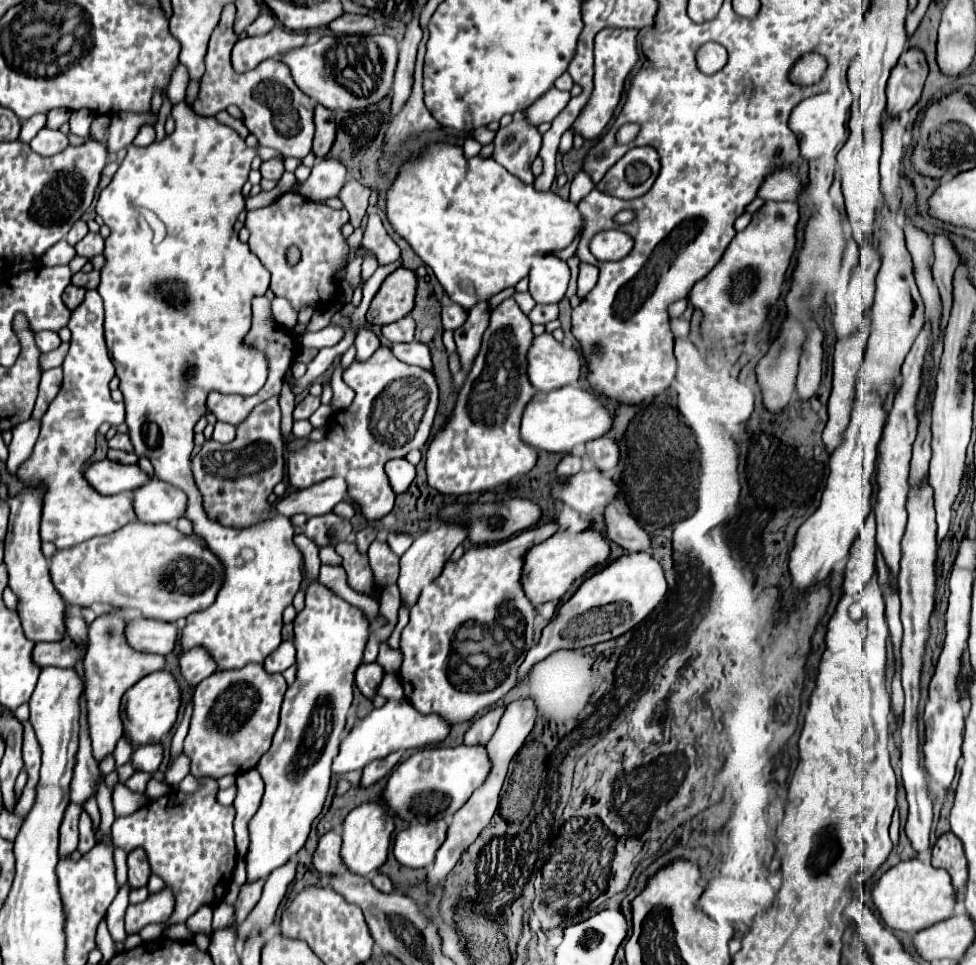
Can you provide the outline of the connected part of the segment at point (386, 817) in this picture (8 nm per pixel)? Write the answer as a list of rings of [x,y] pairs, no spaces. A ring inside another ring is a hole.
[[[371,800],[351,810],[343,824],[343,848],[341,848],[341,856],[345,860],[347,870],[367,876],[377,868],[381,868],[389,856],[393,832],[395,832],[395,816],[387,812],[387,808],[381,802]]]

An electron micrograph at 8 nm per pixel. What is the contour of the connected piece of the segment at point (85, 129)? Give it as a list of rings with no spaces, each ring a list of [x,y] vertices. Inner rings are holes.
[[[77,110],[73,112],[69,119],[70,132],[77,136],[87,136],[89,134],[89,122],[93,120],[93,112],[89,110]]]

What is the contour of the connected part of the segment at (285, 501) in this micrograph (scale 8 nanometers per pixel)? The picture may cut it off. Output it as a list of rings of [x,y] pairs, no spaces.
[[[327,478],[305,490],[297,490],[283,496],[277,502],[277,506],[273,506],[273,512],[283,514],[287,518],[301,512],[307,516],[319,516],[331,512],[345,498],[347,498],[347,484],[337,478]]]

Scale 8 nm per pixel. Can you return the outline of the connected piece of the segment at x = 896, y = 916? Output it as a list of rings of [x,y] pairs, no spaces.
[[[913,858],[899,862],[877,880],[873,888],[873,902],[889,928],[897,932],[917,934],[921,932],[921,928],[929,928],[929,924],[937,924],[953,916],[957,906],[957,892],[947,870],[933,868],[931,864]]]

